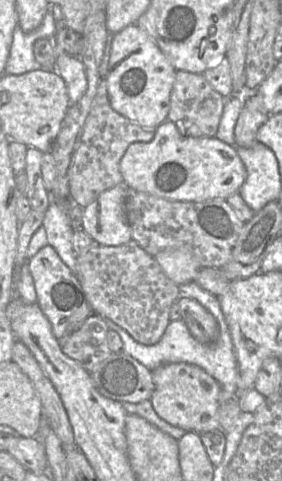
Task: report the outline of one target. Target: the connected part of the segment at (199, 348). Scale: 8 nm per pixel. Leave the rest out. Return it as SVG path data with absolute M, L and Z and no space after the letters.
M194 281L179 286L179 298L192 298L198 301L204 308L206 308L216 319L218 324L218 338L210 345L198 342L189 332L184 321L169 322L163 336L155 345L147 346L135 341L128 332L123 328L102 317L110 330L116 331L123 343L122 352L128 354L150 371L156 369L162 364L167 363L187 363L193 364L204 369L210 376L212 376L220 385L221 388L229 392L237 392L238 388L238 365L233 347L229 327L221 311L219 299L211 295L207 291L200 288Z

